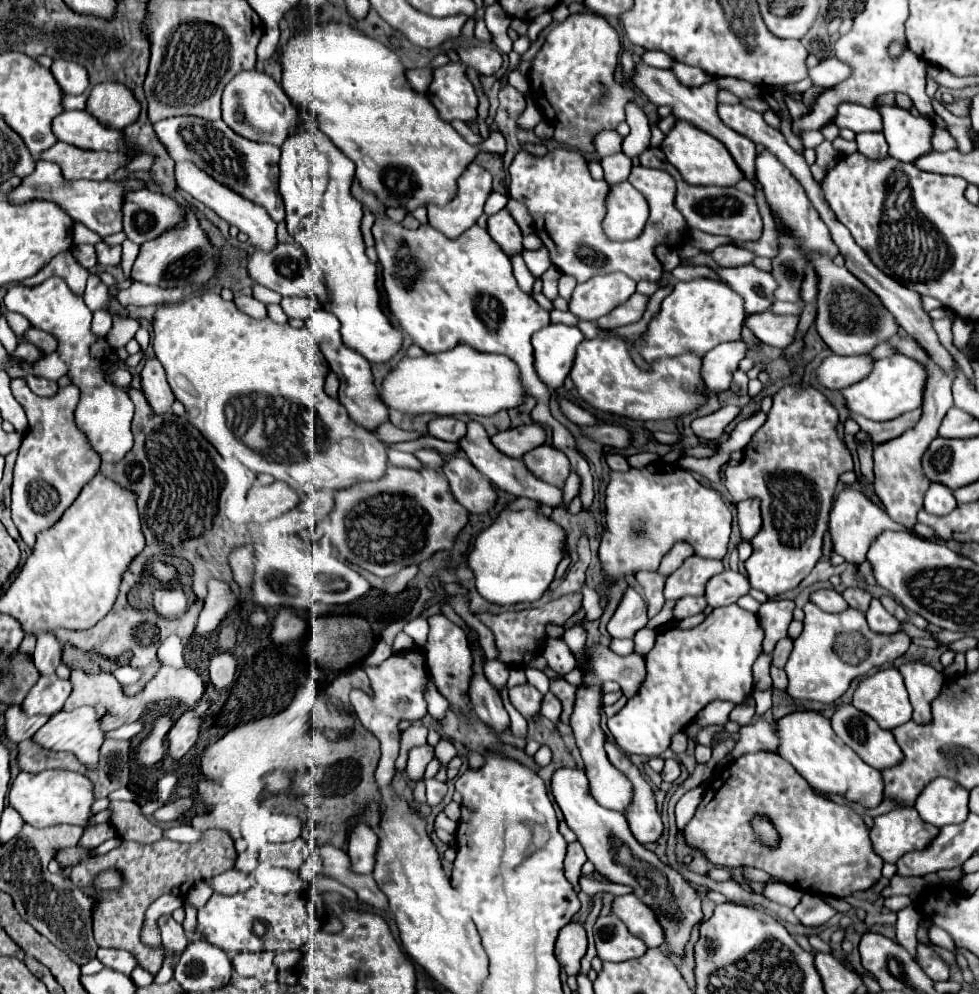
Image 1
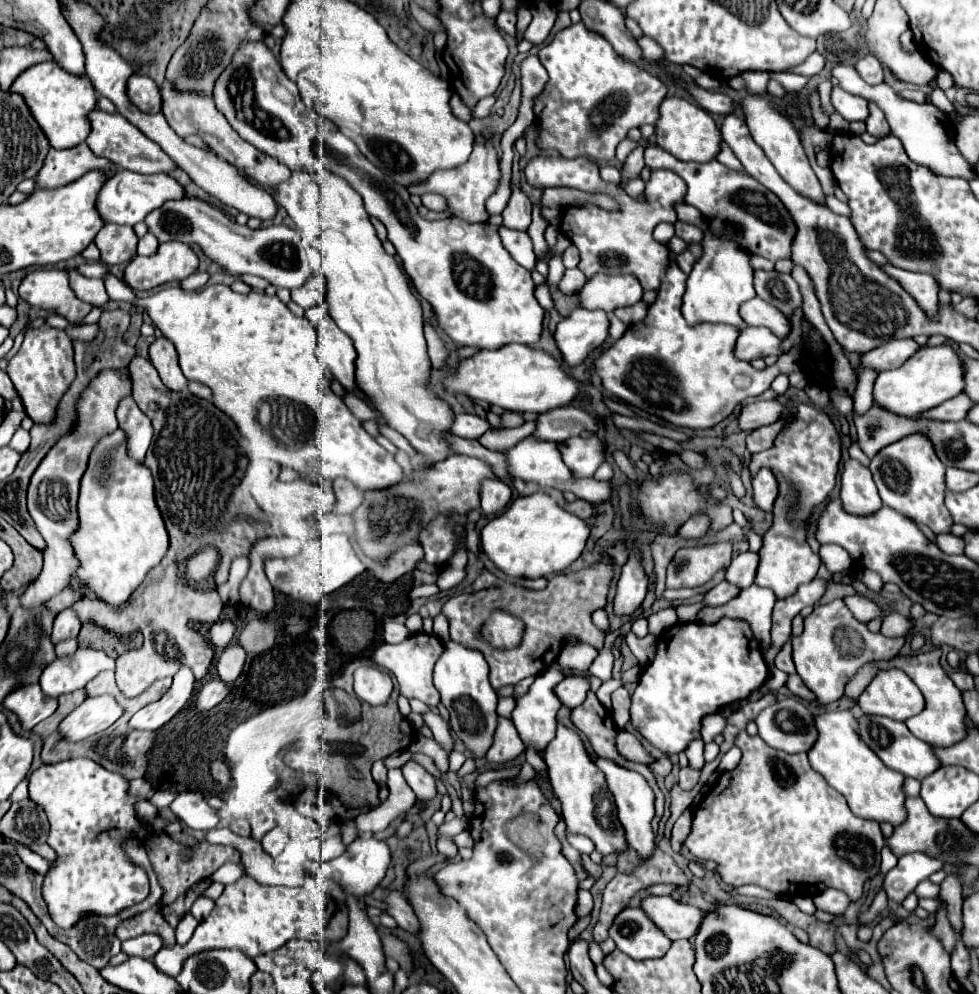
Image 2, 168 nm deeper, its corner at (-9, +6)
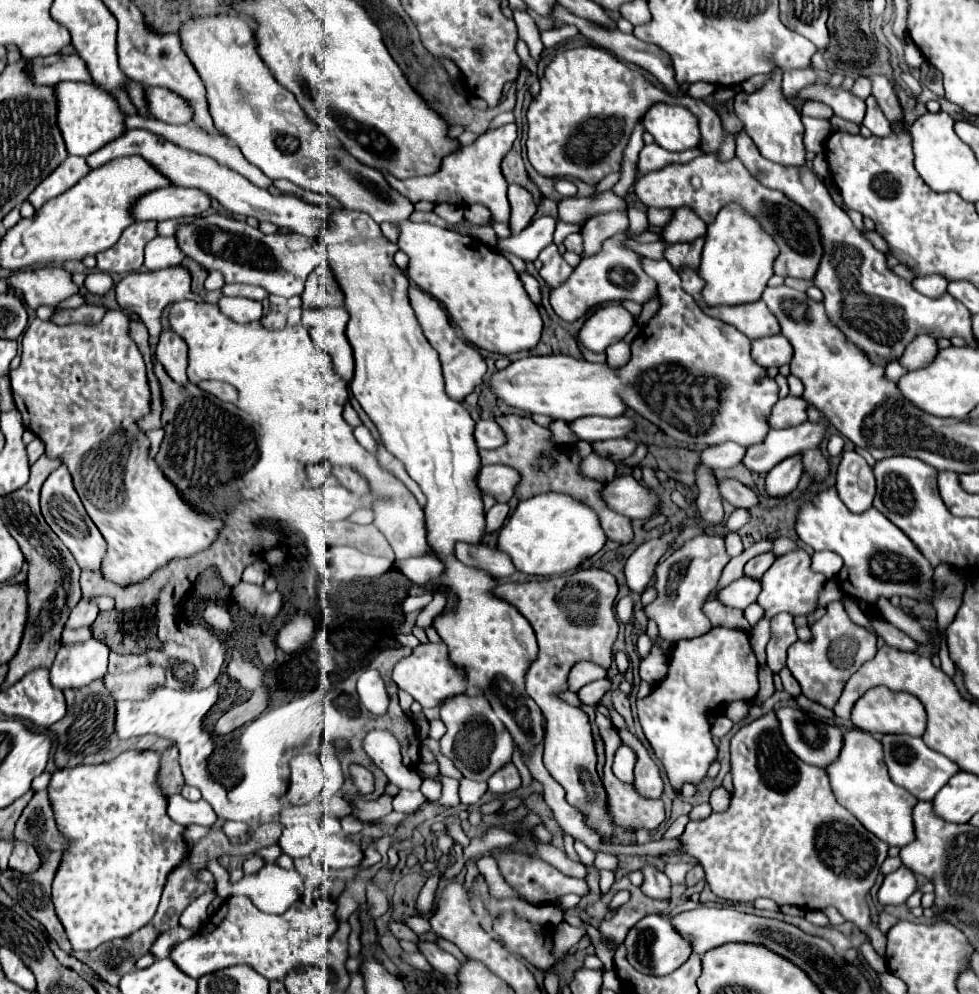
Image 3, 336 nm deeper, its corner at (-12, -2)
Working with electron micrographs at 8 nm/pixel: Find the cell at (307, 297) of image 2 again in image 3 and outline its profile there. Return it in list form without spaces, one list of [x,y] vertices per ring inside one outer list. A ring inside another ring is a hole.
[[[321,264],[307,278],[305,290],[301,294],[303,308],[321,308],[321,306],[343,306],[343,294],[333,278],[329,266]]]

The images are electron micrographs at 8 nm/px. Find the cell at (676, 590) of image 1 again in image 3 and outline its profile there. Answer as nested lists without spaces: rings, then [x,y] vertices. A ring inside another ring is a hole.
[[[701,534],[689,540],[683,548],[673,552],[665,562],[657,566],[655,588],[659,590],[659,596],[653,604],[645,606],[645,614],[657,622],[659,634],[665,640],[675,642],[685,638],[697,638],[711,630],[711,622],[701,612],[701,606],[711,594],[711,590],[717,586],[717,580],[729,560],[731,558],[725,552],[723,538]]]

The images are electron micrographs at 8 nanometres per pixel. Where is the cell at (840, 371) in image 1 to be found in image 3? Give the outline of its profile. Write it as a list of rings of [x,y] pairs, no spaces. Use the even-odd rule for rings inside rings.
[[[917,336],[903,352],[903,356],[897,360],[905,370],[919,370],[925,368],[937,354],[935,338],[931,336]]]

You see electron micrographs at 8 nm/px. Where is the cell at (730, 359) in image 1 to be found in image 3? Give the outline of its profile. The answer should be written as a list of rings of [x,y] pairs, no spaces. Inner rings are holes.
[[[777,334],[777,336],[753,340],[751,342],[751,356],[763,368],[767,368],[767,366],[779,368],[779,366],[791,362],[793,348],[783,334]]]

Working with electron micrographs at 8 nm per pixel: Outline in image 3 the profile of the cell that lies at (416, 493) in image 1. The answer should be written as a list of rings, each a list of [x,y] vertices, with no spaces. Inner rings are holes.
[[[493,464],[493,466],[481,466],[475,482],[477,488],[481,490],[481,494],[495,498],[497,502],[509,502],[509,498],[513,496],[513,490],[517,486],[517,472],[513,468],[501,466],[501,464]]]

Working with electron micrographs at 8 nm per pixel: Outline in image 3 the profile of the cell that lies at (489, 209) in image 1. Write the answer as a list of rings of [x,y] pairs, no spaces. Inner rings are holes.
[[[473,204],[473,206],[467,206],[465,208],[465,220],[473,222],[473,224],[491,224],[493,222],[493,214],[489,212],[489,208],[481,206],[481,204]]]

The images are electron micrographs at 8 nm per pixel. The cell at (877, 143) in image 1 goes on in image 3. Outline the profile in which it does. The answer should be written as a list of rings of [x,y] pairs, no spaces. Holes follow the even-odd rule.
[[[873,96],[867,98],[867,114],[865,114],[863,126],[867,126],[879,138],[885,138],[885,136],[891,134],[891,124],[885,118],[885,114],[881,112],[881,108],[877,106],[877,102],[875,102]]]

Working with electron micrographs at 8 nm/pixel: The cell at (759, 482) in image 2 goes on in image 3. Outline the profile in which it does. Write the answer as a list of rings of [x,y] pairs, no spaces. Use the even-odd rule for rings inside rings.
[[[799,454],[779,462],[765,478],[767,494],[771,498],[785,498],[785,496],[789,496],[797,488],[801,474],[803,474],[803,464],[801,464],[801,456]]]

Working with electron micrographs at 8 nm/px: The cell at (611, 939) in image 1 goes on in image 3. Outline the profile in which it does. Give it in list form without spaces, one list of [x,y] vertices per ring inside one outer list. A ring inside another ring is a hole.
[[[651,914],[645,916],[643,920],[639,920],[627,934],[623,946],[627,948],[627,960],[629,964],[643,972],[643,974],[653,974],[653,976],[665,976],[673,970],[677,970],[689,956],[691,956],[691,944],[679,936],[679,932],[671,926],[669,918],[659,916],[659,914]]]

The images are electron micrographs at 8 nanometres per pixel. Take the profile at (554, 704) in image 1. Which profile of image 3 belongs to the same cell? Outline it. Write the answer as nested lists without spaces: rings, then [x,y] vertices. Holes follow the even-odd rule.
[[[607,678],[595,680],[595,682],[587,684],[587,686],[583,686],[583,688],[577,692],[577,696],[579,696],[581,704],[585,704],[585,706],[595,706],[595,704],[603,698],[603,694],[609,690],[609,686],[611,686],[611,682],[609,682]]]

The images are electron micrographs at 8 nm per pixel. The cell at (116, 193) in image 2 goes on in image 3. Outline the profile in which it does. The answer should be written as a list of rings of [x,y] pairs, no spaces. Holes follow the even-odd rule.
[[[165,186],[157,188],[133,202],[131,216],[135,222],[145,220],[175,220],[185,216],[199,216],[209,208],[209,196],[197,188]]]

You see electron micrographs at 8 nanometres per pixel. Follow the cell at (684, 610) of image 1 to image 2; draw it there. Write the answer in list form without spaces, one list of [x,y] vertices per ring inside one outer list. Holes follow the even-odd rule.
[[[720,582],[718,586],[714,586],[712,590],[708,590],[706,592],[706,598],[704,598],[704,602],[708,604],[708,606],[720,606],[720,604],[726,604],[726,602],[730,602],[732,598],[736,598],[740,594],[740,588],[736,586],[734,588],[734,584],[730,584],[730,582]]]

